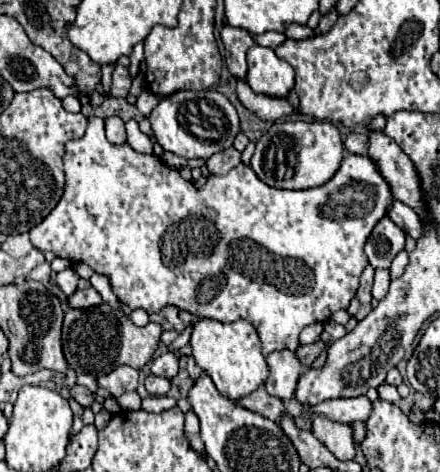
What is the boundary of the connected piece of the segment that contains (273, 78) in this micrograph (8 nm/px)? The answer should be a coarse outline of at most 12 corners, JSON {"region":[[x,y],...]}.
{"region":[[271,48],[247,52],[247,84],[281,98],[293,68]]}

